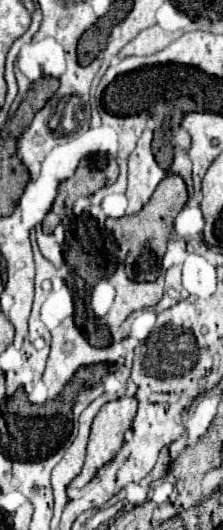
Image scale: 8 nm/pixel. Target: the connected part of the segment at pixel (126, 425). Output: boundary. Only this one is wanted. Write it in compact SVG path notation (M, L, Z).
M120 397L116 401L110 401L106 403L98 415L94 417L94 423L92 423L92 431L90 431L90 441L88 441L88 449L86 449L86 461L84 461L84 467L82 467L82 473L78 477L74 477L74 481L70 481L68 485L68 491L78 491L82 489L94 475L96 471L106 465L110 459L116 457L116 453L120 451L122 443L124 443L124 433L132 427L132 421L136 417L136 399L134 397Z

